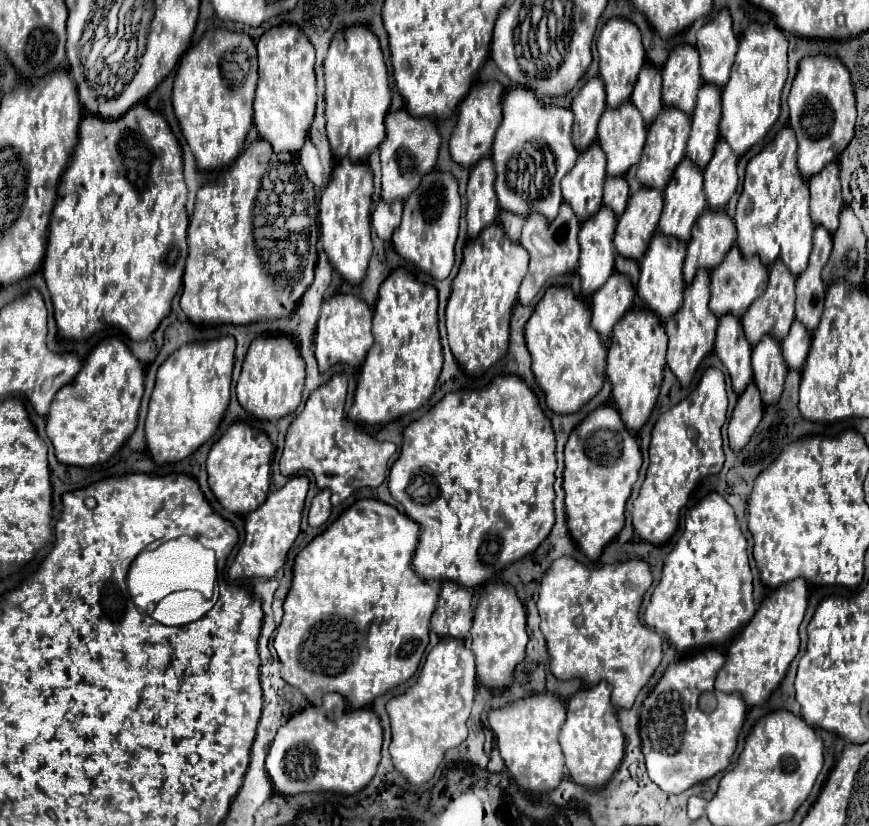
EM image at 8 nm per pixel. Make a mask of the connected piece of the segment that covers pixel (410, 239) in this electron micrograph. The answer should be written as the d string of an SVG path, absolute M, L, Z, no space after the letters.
M430 171L420 181L420 187L404 201L402 223L392 235L396 253L424 273L430 273L436 279L446 279L454 265L454 243L458 237L460 213L462 201L458 195L458 179L448 171Z

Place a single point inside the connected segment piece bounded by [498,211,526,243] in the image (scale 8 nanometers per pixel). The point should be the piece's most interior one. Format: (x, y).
(513, 224)

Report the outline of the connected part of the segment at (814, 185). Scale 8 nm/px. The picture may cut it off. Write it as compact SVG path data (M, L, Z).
M828 163L824 171L816 173L808 181L810 185L810 217L816 225L826 227L830 233L838 227L838 215L844 207L840 193L840 169L836 163Z

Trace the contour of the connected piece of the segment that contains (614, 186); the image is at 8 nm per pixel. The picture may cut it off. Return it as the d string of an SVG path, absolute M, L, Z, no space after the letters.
M608 177L604 181L604 205L610 207L618 217L624 213L628 203L628 183L624 177Z

